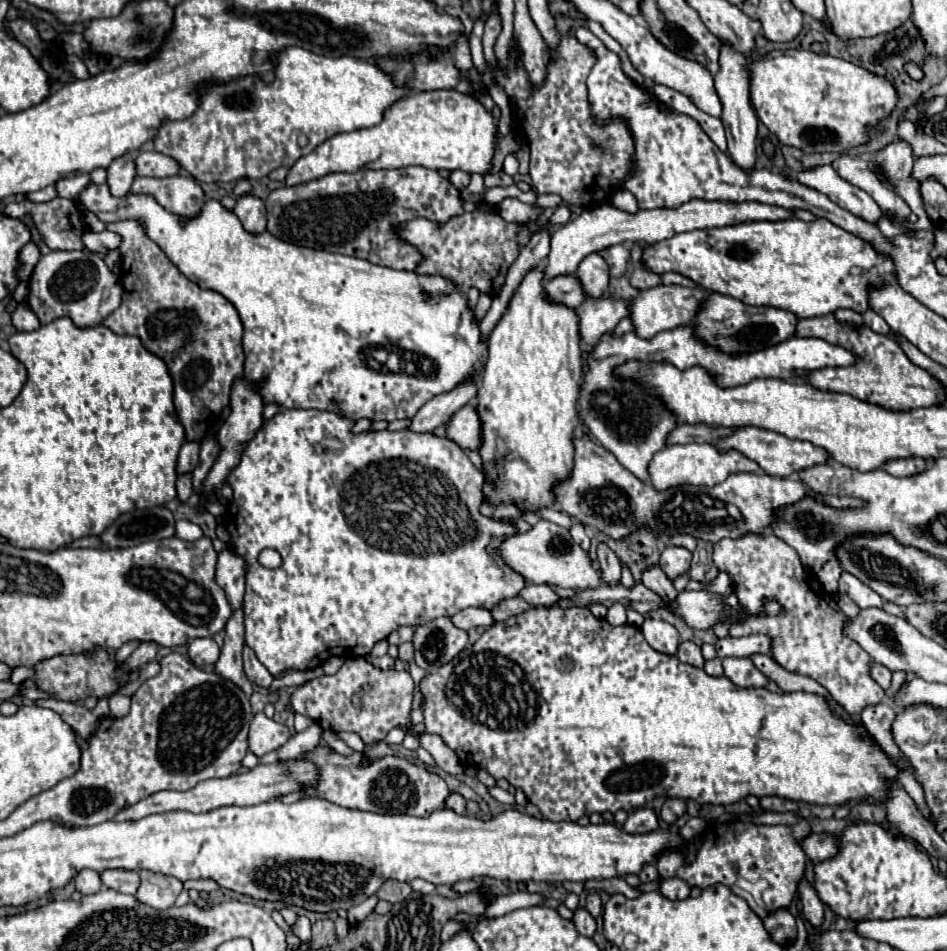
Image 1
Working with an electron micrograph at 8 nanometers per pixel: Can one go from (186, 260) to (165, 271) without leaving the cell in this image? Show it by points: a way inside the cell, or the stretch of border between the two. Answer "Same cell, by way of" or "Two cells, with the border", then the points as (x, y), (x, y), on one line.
Two cells, with the border (139, 224), (145, 229), (146, 235), (161, 248), (181, 274), (184, 274), (191, 282), (197, 284), (199, 288), (214, 290), (226, 298)

